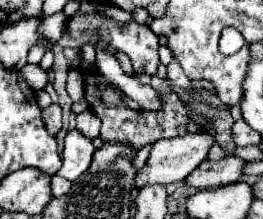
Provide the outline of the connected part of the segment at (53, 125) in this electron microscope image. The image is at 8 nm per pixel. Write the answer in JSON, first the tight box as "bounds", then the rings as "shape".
{"bounds":[43,104,61,134],"shape":[[[51,104],[49,108],[43,110],[43,122],[49,130],[49,134],[57,134],[61,130],[61,106],[59,104]]]}

